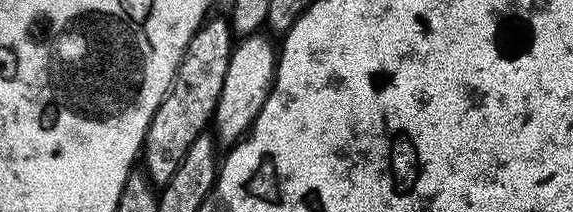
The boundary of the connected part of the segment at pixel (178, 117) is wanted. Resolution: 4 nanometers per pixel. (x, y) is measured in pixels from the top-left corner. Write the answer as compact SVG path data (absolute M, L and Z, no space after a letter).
M206 19L191 38L177 67L173 84L149 123L143 145L143 170L154 185L166 184L171 174L179 170L179 162L183 162L187 146L191 146L191 142L195 142L195 138L210 127L219 94L223 94L223 78L227 78L235 37L228 19L213 19Z

